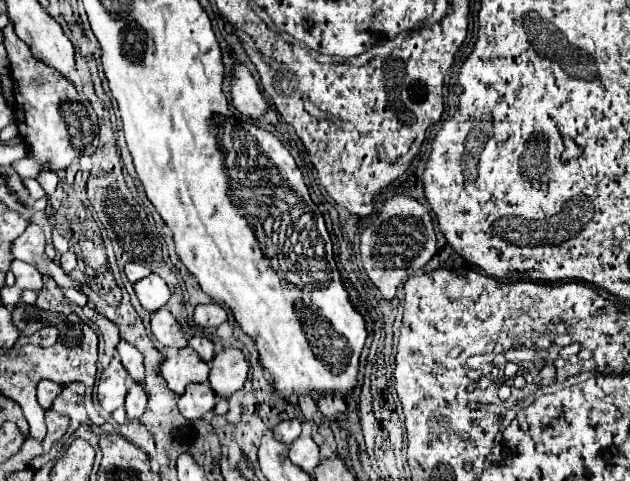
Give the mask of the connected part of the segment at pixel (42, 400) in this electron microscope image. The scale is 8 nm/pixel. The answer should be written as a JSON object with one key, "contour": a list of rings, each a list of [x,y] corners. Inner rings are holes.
{"contour":[[[40,381],[38,383],[38,403],[44,407],[44,409],[50,409],[52,407],[52,401],[56,399],[56,395],[62,391],[60,385],[52,383],[52,381]]]}

